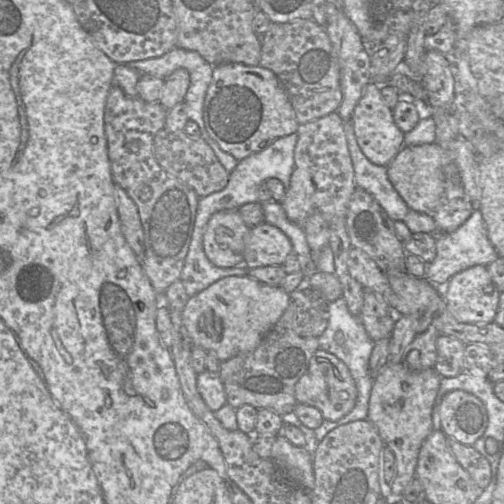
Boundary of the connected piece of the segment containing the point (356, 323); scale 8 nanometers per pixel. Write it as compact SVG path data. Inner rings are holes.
M345 299L328 302L329 320L326 329L318 337L319 349L327 351L340 359L350 370L356 383L358 396L353 410L339 420L325 420L314 429L315 436L321 441L331 430L343 424L357 420L365 420L368 416L368 402L373 386L373 377L369 373L369 359L374 349L375 342L369 337L359 316L353 316Z

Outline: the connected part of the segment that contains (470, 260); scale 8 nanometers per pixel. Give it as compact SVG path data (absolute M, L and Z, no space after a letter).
M476 207L471 216L455 231L435 233L436 257L427 265L425 278L437 289L443 289L455 274L476 265L488 266L499 254L490 242L481 212Z

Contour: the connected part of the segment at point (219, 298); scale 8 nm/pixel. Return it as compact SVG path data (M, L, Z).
M225 277L189 297L182 310L182 323L193 347L215 353L221 360L254 350L288 307L290 294L279 286L252 277Z

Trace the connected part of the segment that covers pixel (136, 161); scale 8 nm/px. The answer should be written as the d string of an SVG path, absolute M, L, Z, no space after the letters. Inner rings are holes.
M114 84L107 96L103 116L112 180L137 206L144 240L144 251L139 261L158 294L162 294L181 275L200 199L191 187L168 174L154 156L154 138L164 129L168 110L159 102L130 97Z

